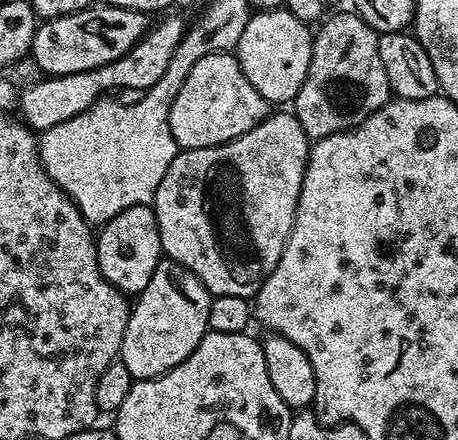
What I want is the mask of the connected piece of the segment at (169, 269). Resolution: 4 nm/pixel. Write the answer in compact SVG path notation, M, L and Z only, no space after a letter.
M162 260L150 276L150 284L135 299L131 307L119 361L130 368L133 379L157 378L169 374L198 348L209 331L208 306L210 295L204 285L182 264Z

